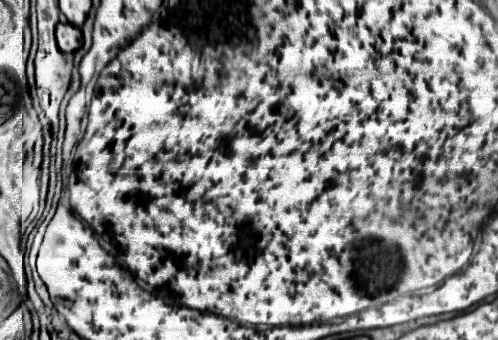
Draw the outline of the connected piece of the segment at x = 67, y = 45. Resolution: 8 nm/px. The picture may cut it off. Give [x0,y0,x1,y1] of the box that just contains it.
[55,24,83,52]

